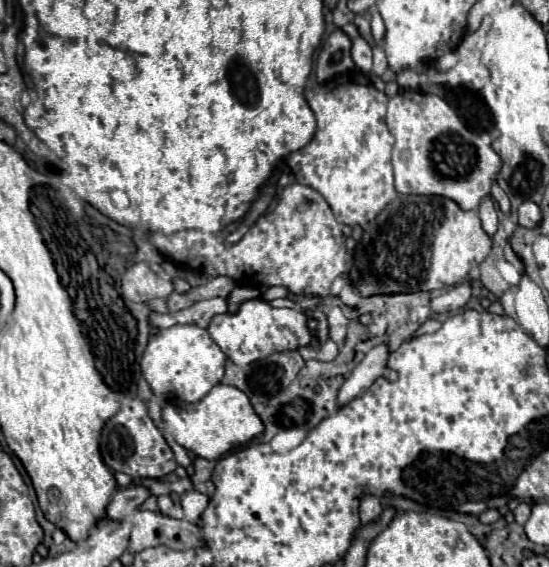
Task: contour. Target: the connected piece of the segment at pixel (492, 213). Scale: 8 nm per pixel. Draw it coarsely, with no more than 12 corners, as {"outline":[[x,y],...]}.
{"outline":[[490,196],[476,208],[484,232],[492,236],[498,228],[498,212]]}

